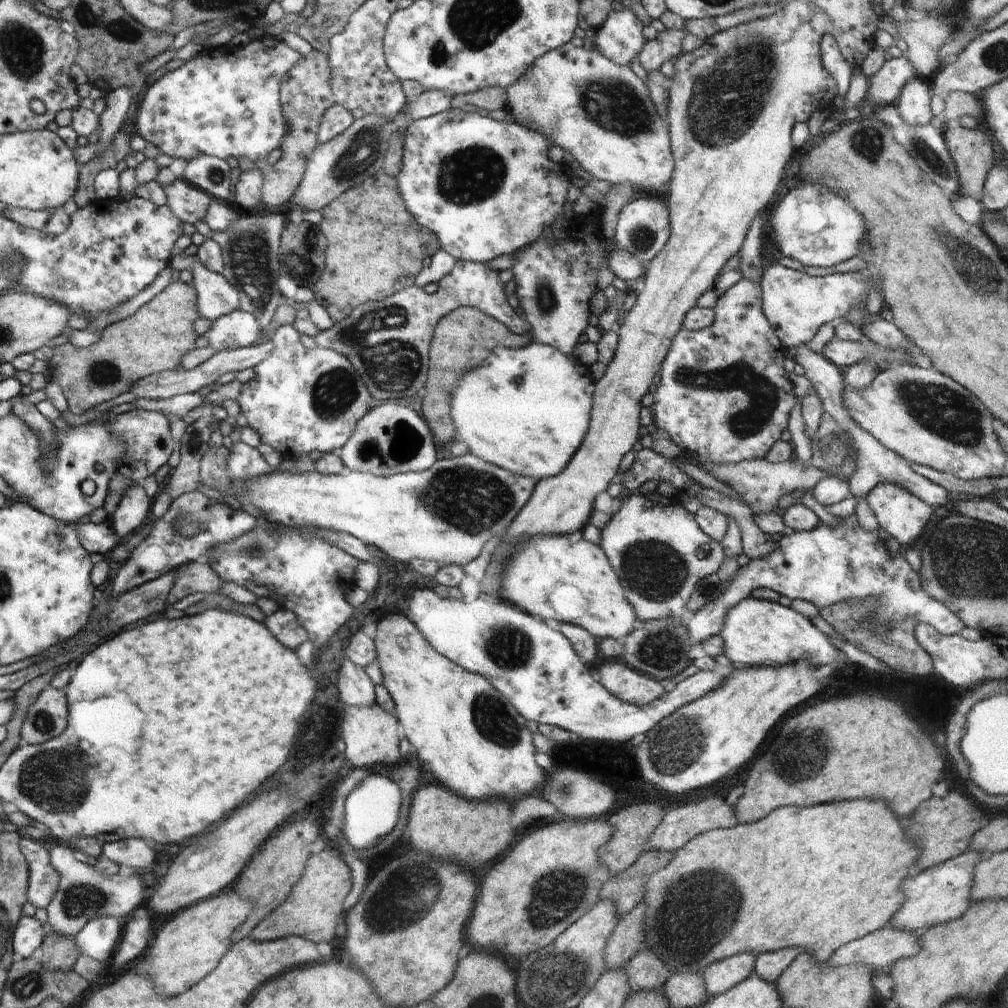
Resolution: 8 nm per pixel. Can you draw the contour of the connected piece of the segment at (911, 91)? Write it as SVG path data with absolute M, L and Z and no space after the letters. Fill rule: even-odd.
M920 76L908 81L900 91L896 106L901 116L912 126L930 123L934 112L931 108L933 90Z

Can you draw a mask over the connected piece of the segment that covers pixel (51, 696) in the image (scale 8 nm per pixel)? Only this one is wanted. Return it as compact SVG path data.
M44 688L28 709L21 726L23 744L39 745L59 737L70 719L70 703L64 689Z

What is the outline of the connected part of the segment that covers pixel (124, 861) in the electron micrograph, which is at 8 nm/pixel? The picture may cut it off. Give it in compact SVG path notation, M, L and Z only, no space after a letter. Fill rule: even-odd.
M134 838L104 843L101 854L115 862L121 869L130 868L138 872L150 866L154 860L154 850L144 840L134 840Z

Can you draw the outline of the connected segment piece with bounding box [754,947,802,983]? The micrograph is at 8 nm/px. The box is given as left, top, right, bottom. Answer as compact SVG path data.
M788 947L758 953L755 958L754 973L760 975L760 978L774 983L801 952L801 948Z

